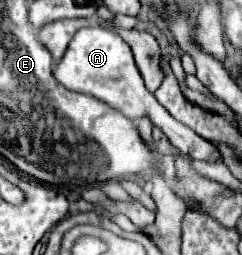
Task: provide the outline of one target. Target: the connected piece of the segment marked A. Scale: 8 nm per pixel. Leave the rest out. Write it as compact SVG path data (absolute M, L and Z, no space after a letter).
M88 26L88 28L78 30L76 36L72 38L72 42L68 44L64 58L60 60L60 64L56 64L54 78L72 92L90 94L90 96L94 96L106 104L112 104L112 108L124 112L124 116L134 120L134 122L140 120L142 116L148 116L152 120L152 124L158 126L168 136L172 146L176 146L184 154L190 154L194 160L202 160L208 164L222 162L222 156L214 144L210 144L208 140L200 138L196 132L192 132L190 128L186 128L178 120L174 120L158 104L154 94L150 94L146 90L144 80L142 80L142 76L134 64L130 46L124 44L124 40L116 32L106 30L102 26Z

